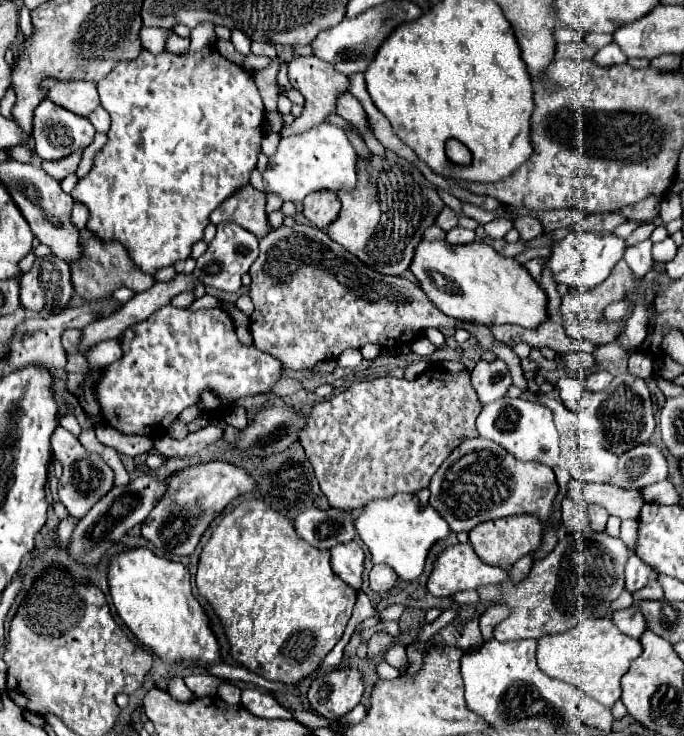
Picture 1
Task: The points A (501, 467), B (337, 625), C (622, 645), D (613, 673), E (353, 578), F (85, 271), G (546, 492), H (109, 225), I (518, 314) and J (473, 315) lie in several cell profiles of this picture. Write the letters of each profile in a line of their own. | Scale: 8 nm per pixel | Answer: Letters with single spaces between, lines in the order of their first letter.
A G
B
C D
E
F
H
I J

